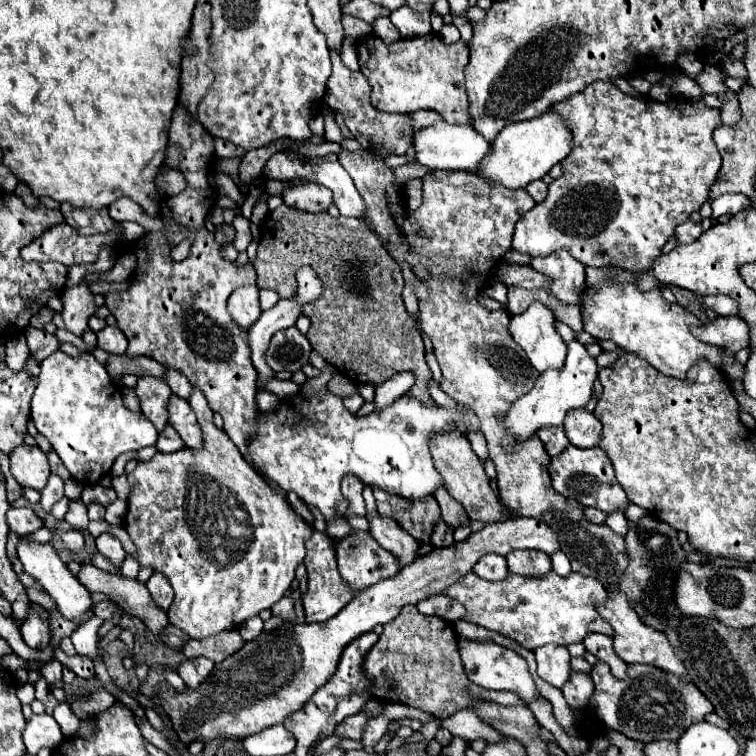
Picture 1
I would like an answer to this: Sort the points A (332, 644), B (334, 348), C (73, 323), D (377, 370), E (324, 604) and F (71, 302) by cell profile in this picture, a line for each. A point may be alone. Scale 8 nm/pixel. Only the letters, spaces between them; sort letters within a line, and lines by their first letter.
A
B D
C F
E

